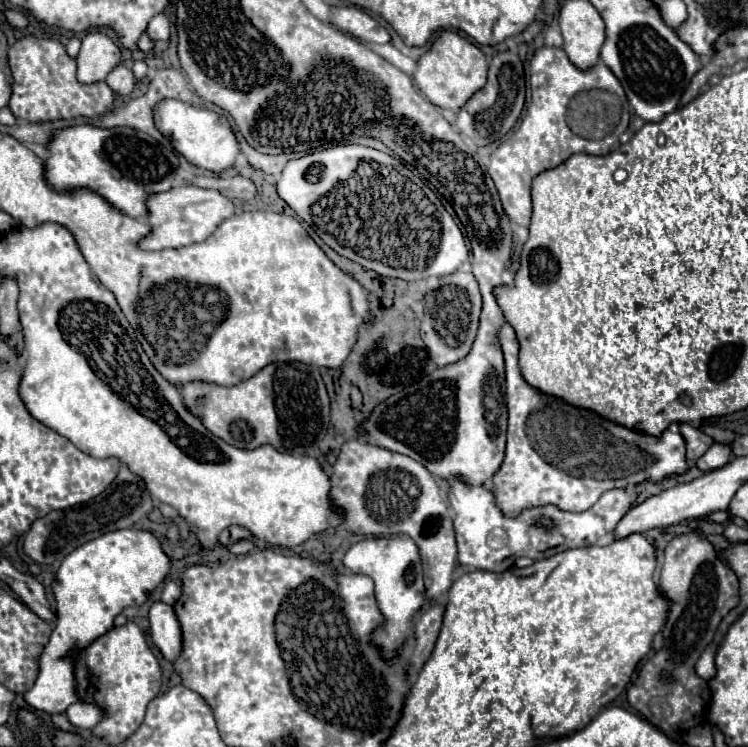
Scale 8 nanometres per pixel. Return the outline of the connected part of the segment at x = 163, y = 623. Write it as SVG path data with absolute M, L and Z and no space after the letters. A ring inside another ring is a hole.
M153 603L149 611L149 621L151 621L151 641L159 647L163 657L167 661L177 661L181 655L183 647L183 637L181 637L181 627L179 621L173 613L173 607L167 603Z

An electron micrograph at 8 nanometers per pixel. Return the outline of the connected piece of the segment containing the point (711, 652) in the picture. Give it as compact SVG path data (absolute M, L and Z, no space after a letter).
M713 641L711 645L705 647L703 655L699 657L699 661L695 665L695 671L699 677L711 679L715 675L715 651L717 651L717 641Z

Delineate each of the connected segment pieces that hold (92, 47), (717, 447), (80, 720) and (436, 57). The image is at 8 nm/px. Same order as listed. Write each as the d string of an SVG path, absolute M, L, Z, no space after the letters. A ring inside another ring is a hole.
M101 31L87 33L77 55L77 79L81 83L99 83L121 61L119 45Z
M713 443L709 451L697 459L697 467L703 471L713 471L731 461L731 447L725 443Z
M79 701L79 703L73 703L67 711L67 717L69 721L79 727L79 729L93 729L105 715L103 715L103 709L95 703L85 703L85 701Z
M443 31L439 39L433 43L431 51L427 51L417 61L417 71L413 75L413 81L433 105L457 113L485 85L487 61L485 55L471 41L463 39L455 31Z

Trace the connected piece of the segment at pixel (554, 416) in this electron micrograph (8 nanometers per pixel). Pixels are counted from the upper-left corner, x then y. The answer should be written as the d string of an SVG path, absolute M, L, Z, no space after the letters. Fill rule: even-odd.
M507 323L501 327L501 349L507 375L507 451L501 469L491 479L491 493L495 495L495 505L503 515L517 517L521 509L545 505L555 505L561 511L585 511L609 489L625 489L627 485L639 485L641 481L661 481L669 475L681 475L689 469L685 459L685 439L677 429L667 429L657 439L651 435L629 431L599 415L585 415L591 411L571 407L529 387L521 377L517 365L519 347L515 331L511 331Z

